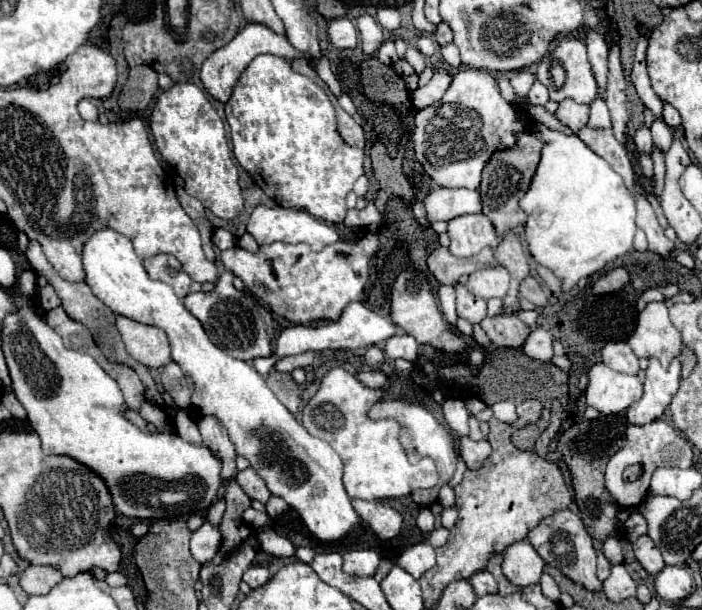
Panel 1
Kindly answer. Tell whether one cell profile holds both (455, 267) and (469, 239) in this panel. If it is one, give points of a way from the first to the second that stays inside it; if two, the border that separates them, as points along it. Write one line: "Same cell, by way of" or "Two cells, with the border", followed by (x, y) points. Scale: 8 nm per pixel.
Two cells, with the border (449, 248), (454, 256), (459, 257), (478, 255), (487, 247), (494, 250)

